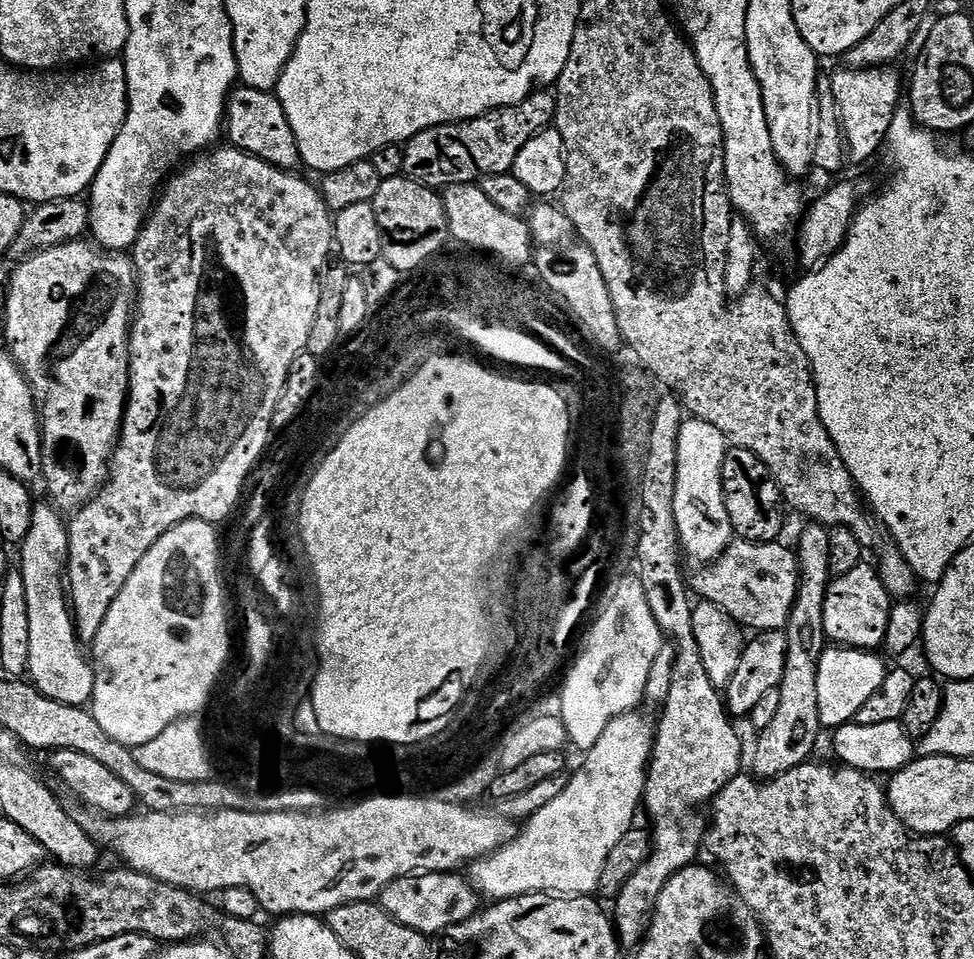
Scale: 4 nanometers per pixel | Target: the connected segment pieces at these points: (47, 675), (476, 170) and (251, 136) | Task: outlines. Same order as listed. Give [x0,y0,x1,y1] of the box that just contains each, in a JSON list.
[[19,503,96,707],[403,90,555,190],[226,86,301,170]]

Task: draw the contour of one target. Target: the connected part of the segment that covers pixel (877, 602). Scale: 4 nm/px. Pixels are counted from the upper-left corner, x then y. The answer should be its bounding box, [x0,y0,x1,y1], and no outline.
[824,562,894,649]

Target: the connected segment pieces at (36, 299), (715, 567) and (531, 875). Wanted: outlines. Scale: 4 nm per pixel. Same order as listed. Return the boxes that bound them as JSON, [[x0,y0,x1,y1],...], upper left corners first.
[[4,239,136,514],[690,539,800,632],[470,711,654,901]]

